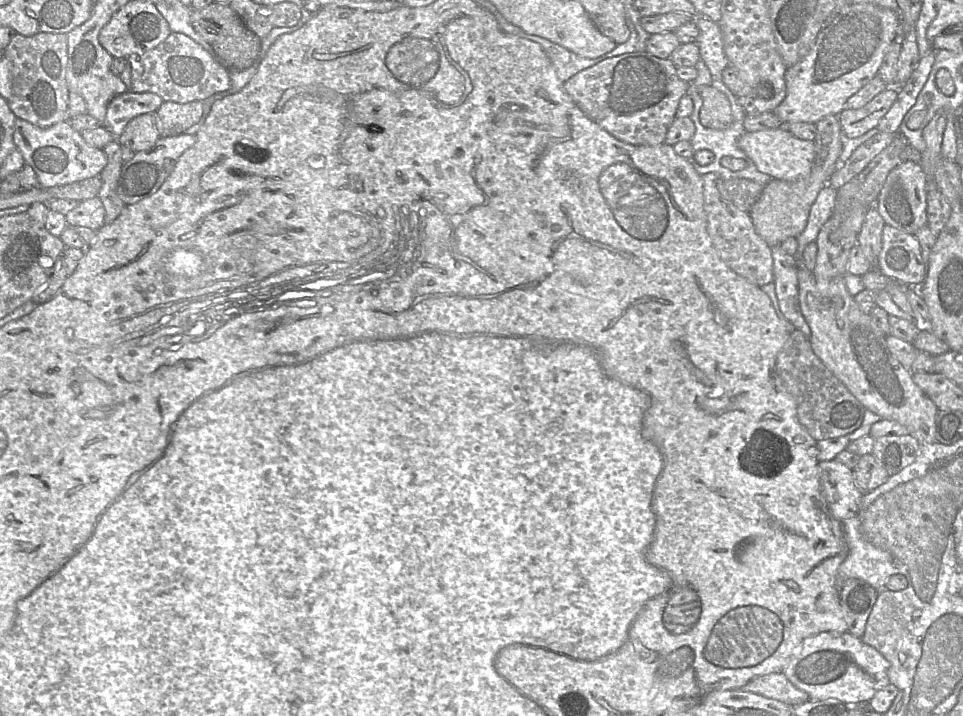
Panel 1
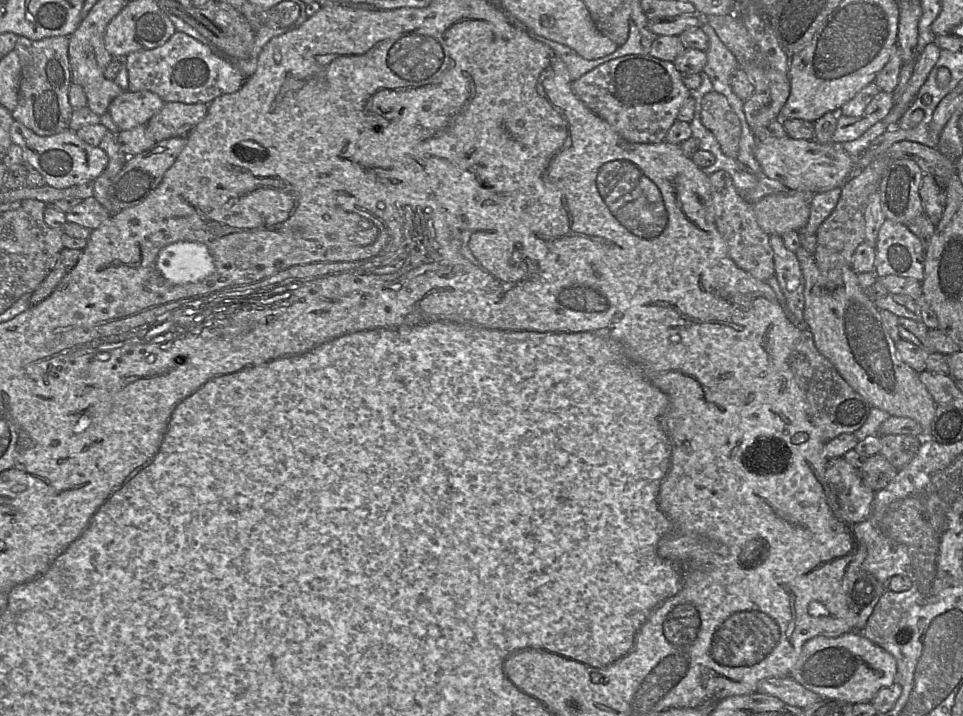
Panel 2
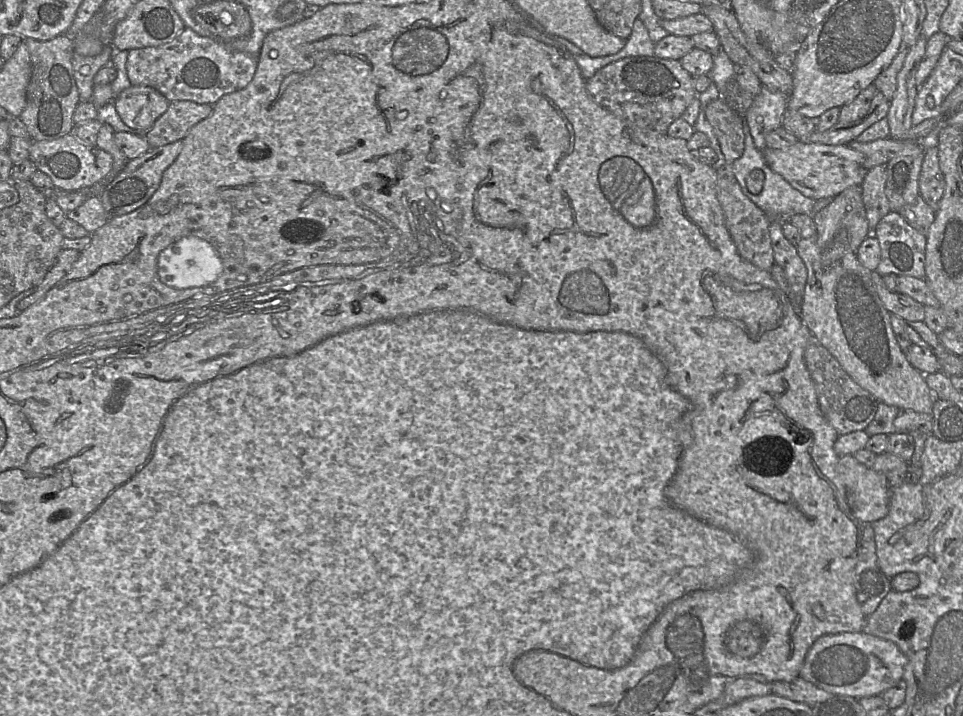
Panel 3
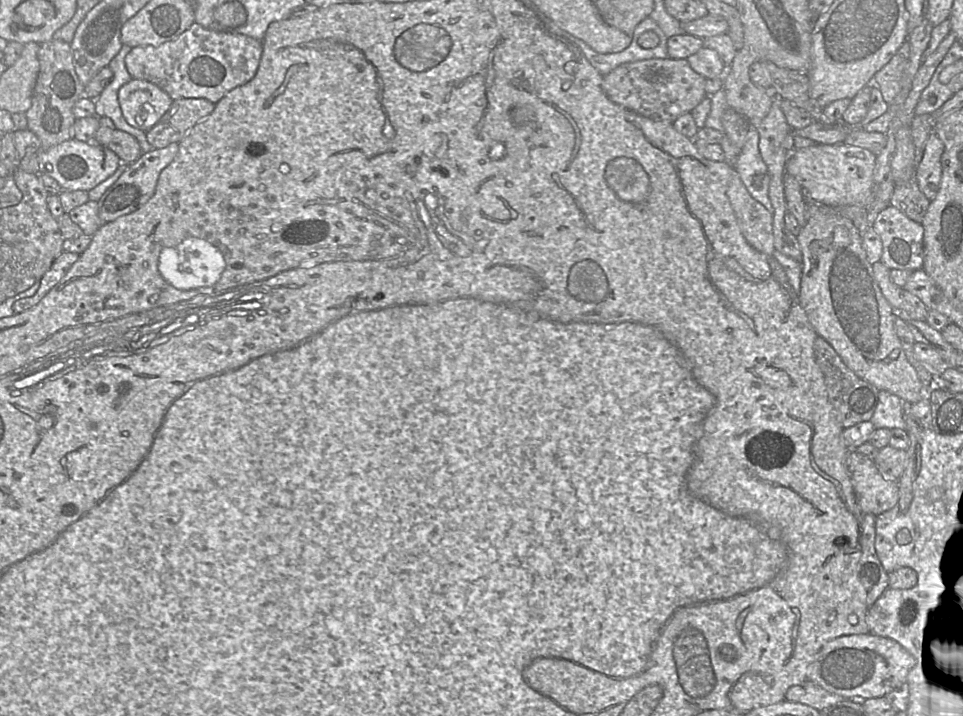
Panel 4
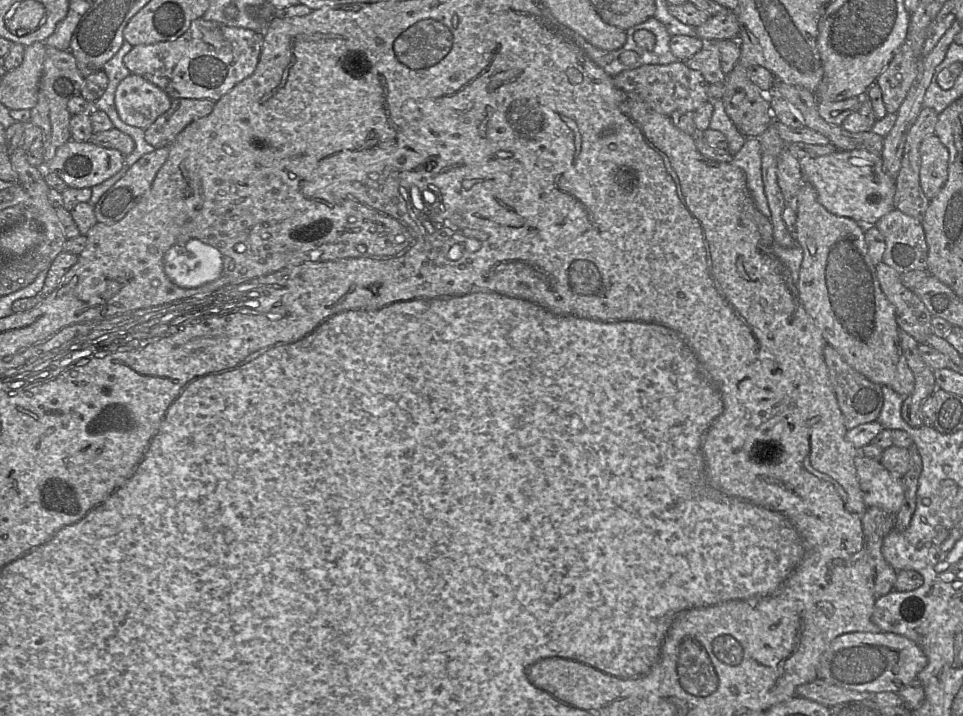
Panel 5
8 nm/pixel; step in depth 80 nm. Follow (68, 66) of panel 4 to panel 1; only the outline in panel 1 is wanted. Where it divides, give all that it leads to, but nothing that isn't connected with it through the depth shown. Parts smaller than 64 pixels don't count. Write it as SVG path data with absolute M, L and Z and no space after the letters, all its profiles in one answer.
M65 33L16 34L4 50L11 62L12 95L8 101L14 115L31 124L48 128L70 120L69 90L66 82L68 38Z

